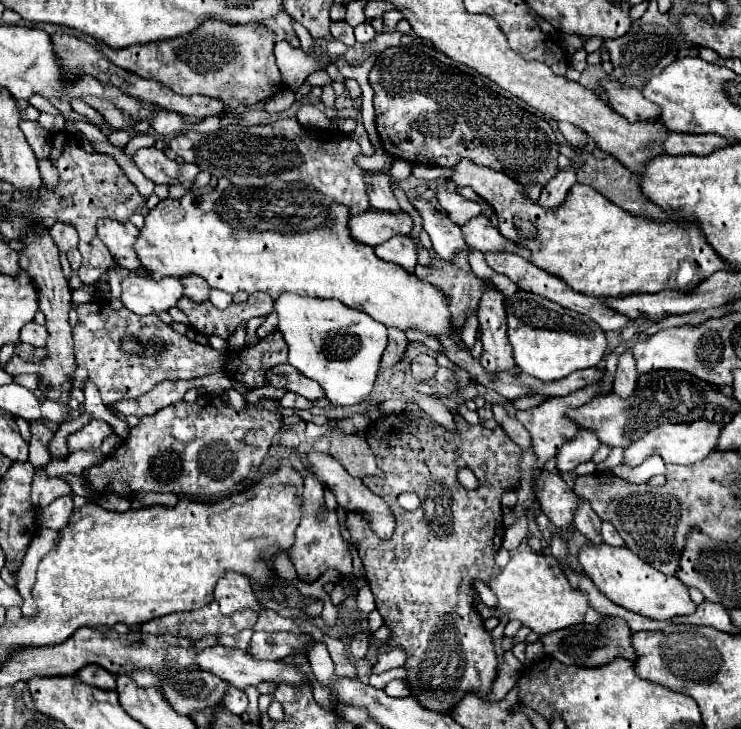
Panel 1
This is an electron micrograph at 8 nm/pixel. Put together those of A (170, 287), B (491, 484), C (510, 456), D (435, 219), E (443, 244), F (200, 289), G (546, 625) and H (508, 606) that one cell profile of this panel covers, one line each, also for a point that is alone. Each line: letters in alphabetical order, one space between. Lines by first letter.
A
B C
D E
F
G H

